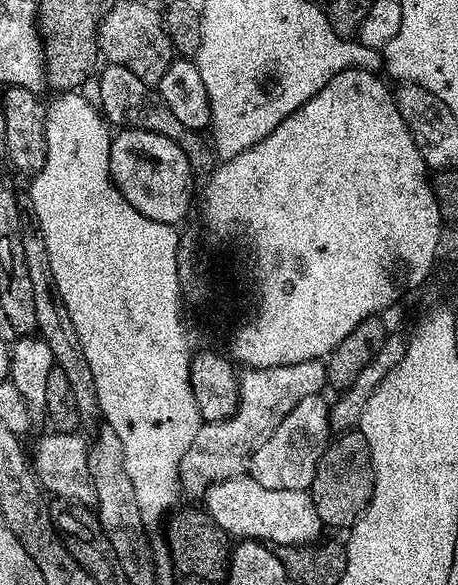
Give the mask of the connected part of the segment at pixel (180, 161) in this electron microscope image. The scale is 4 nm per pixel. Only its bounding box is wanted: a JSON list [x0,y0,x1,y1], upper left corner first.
[110,127,194,225]

